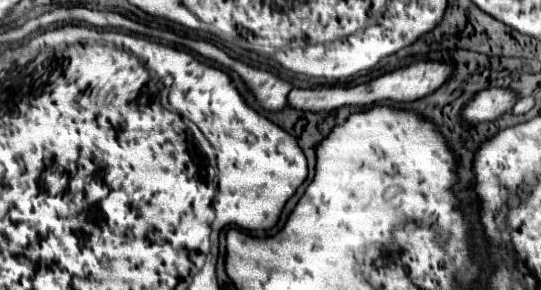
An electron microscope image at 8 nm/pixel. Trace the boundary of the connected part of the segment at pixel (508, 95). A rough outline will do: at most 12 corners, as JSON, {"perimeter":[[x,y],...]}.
{"perimeter":[[485,89],[461,117],[471,123],[495,121],[511,111],[517,95]]}

